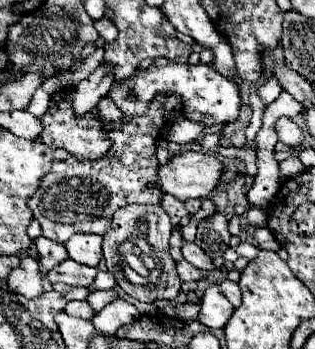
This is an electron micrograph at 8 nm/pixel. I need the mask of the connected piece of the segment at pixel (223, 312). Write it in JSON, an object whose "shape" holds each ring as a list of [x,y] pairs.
{"shape":[[[211,284],[203,294],[203,306],[199,312],[199,322],[207,328],[223,328],[233,314],[231,302],[221,294],[217,284]]]}

